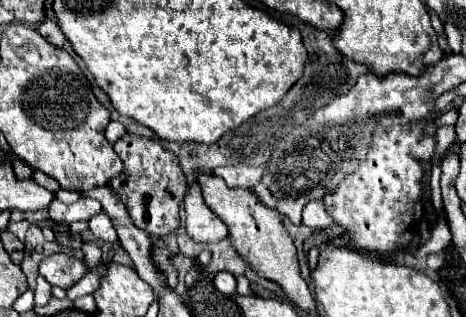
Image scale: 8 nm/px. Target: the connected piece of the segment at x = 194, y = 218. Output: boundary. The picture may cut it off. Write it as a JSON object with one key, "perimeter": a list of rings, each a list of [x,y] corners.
{"perimeter":[[[198,183],[190,185],[184,197],[188,235],[198,243],[218,243],[222,239],[228,239],[226,223],[210,211],[210,207],[202,201],[202,195],[196,191],[200,191]]]}

